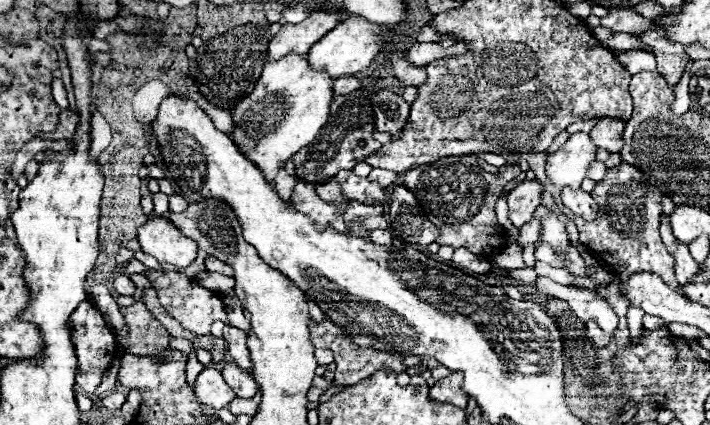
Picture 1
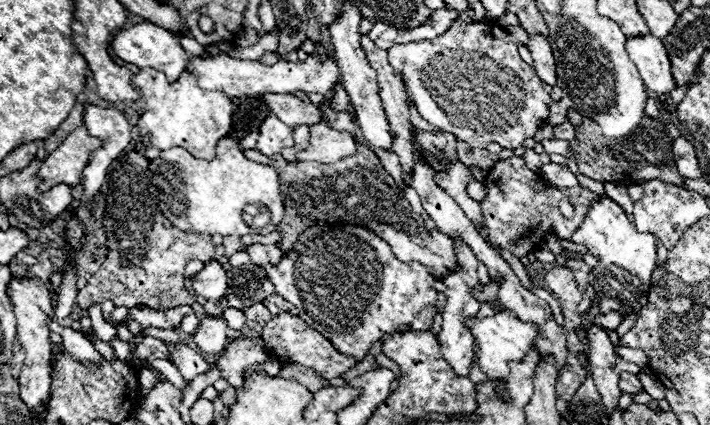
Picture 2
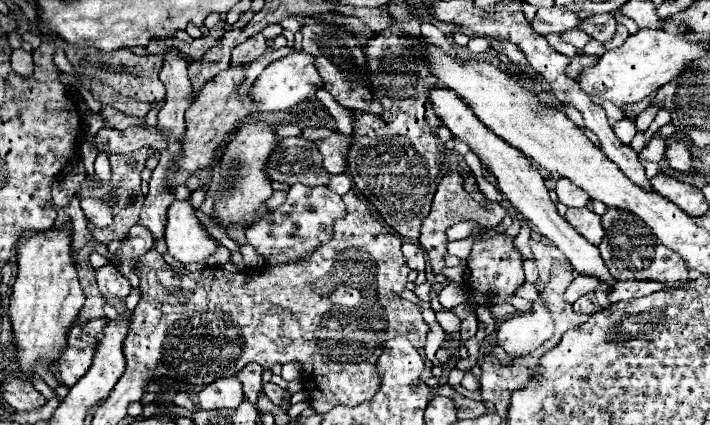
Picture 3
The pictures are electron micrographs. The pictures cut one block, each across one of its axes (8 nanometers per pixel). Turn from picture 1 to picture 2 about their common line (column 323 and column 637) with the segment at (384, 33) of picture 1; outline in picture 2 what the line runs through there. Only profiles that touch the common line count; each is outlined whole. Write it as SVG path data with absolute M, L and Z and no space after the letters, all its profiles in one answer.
M654 34L642 38L628 38L626 50L632 62L636 64L638 74L644 80L648 92L664 96L676 88L670 58L660 38L656 38Z

